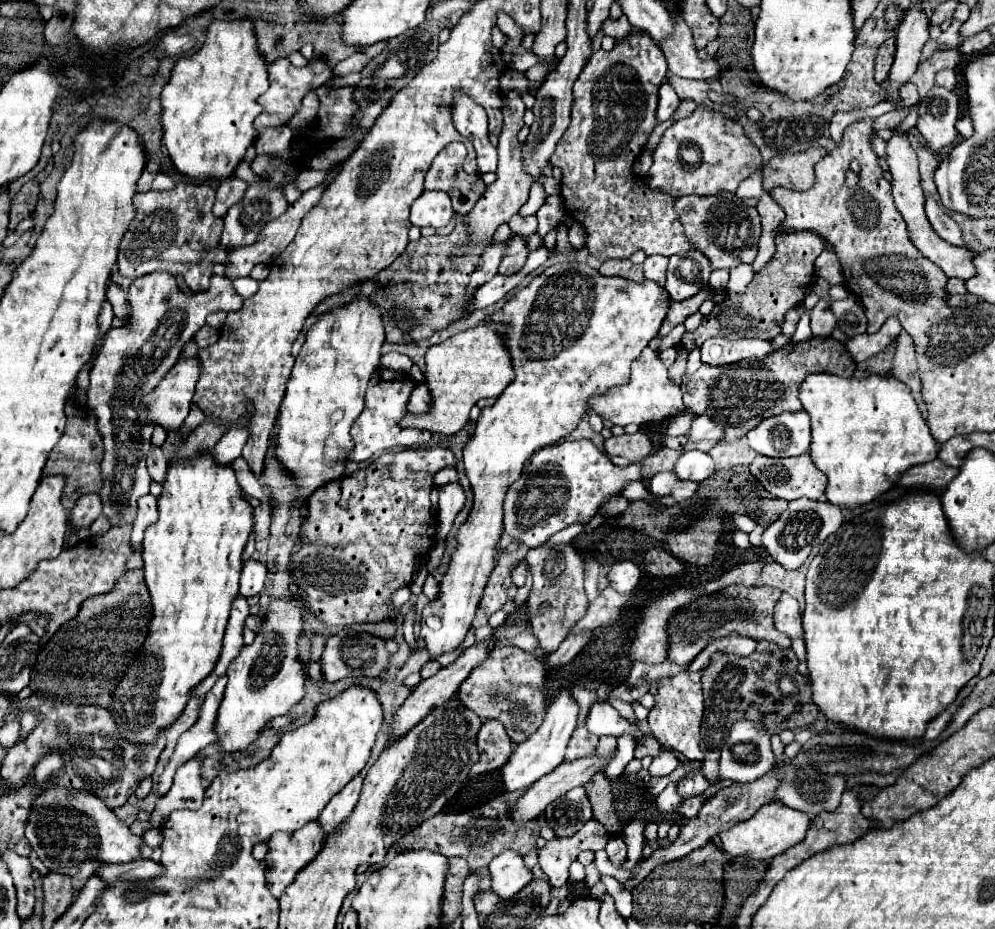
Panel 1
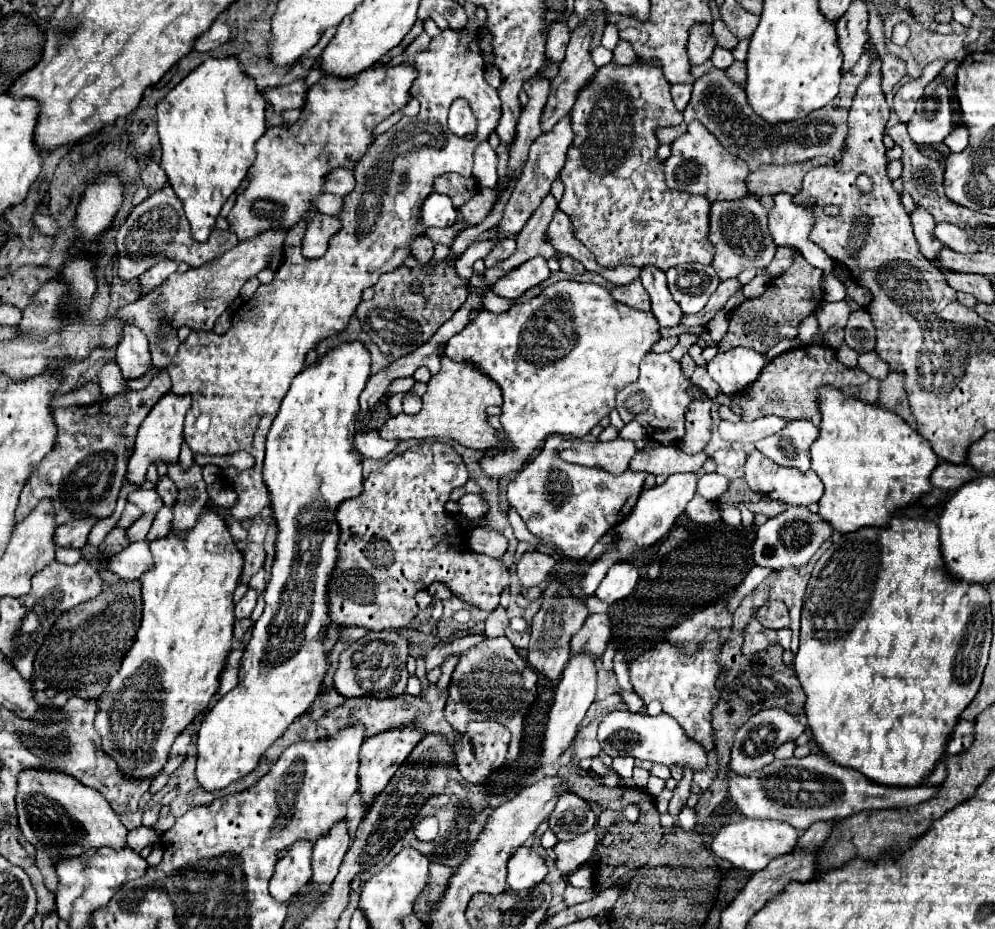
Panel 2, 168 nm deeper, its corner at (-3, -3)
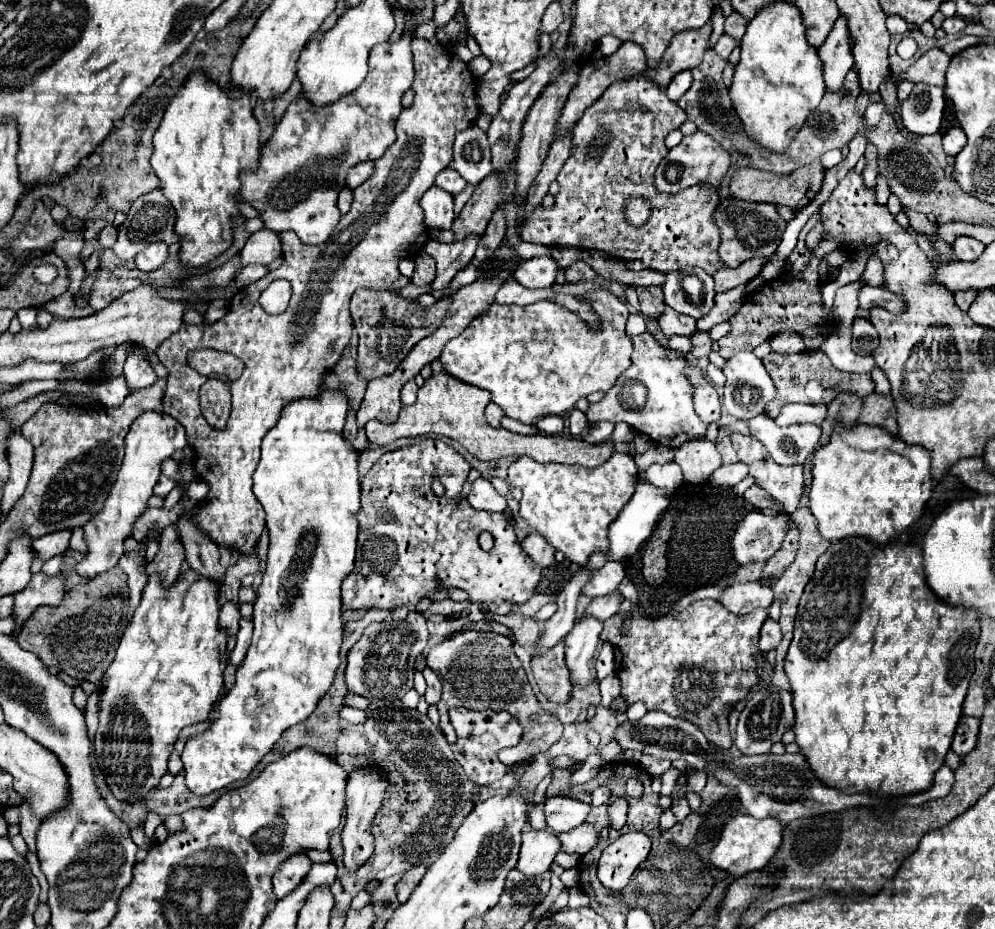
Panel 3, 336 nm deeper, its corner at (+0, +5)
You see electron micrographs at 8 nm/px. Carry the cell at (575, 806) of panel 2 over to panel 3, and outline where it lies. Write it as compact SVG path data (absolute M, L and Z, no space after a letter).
M553 796L545 802L545 818L555 834L569 832L585 822L591 806L567 796Z

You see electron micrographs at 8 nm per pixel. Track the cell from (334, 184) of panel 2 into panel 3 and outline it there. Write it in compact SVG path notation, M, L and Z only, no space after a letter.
M361 162L353 168L349 168L349 174L347 174L347 188L357 188L361 182L367 180L367 176L371 176L373 172L373 162Z

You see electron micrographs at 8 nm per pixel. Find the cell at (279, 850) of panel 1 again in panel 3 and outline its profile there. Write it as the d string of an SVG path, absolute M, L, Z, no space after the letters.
M293 854L289 858L285 858L277 872L273 874L273 890L275 890L275 896L277 898L283 898L287 896L289 892L293 892L301 880L307 876L309 872L309 856L307 854Z

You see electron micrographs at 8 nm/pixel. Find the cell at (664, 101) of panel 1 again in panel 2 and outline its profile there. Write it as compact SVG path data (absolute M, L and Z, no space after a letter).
M672 84L672 98L680 112L686 108L690 94L692 94L692 84Z

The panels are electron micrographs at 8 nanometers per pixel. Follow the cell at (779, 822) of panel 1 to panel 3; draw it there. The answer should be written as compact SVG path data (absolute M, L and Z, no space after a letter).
M739 814L725 824L725 828L719 836L719 842L711 850L711 864L729 872L735 878L745 876L747 872L761 870L761 868L769 866L769 862L773 860L773 856L779 850L781 838L783 838L783 826L779 820L775 820L771 816L759 820L749 814Z

